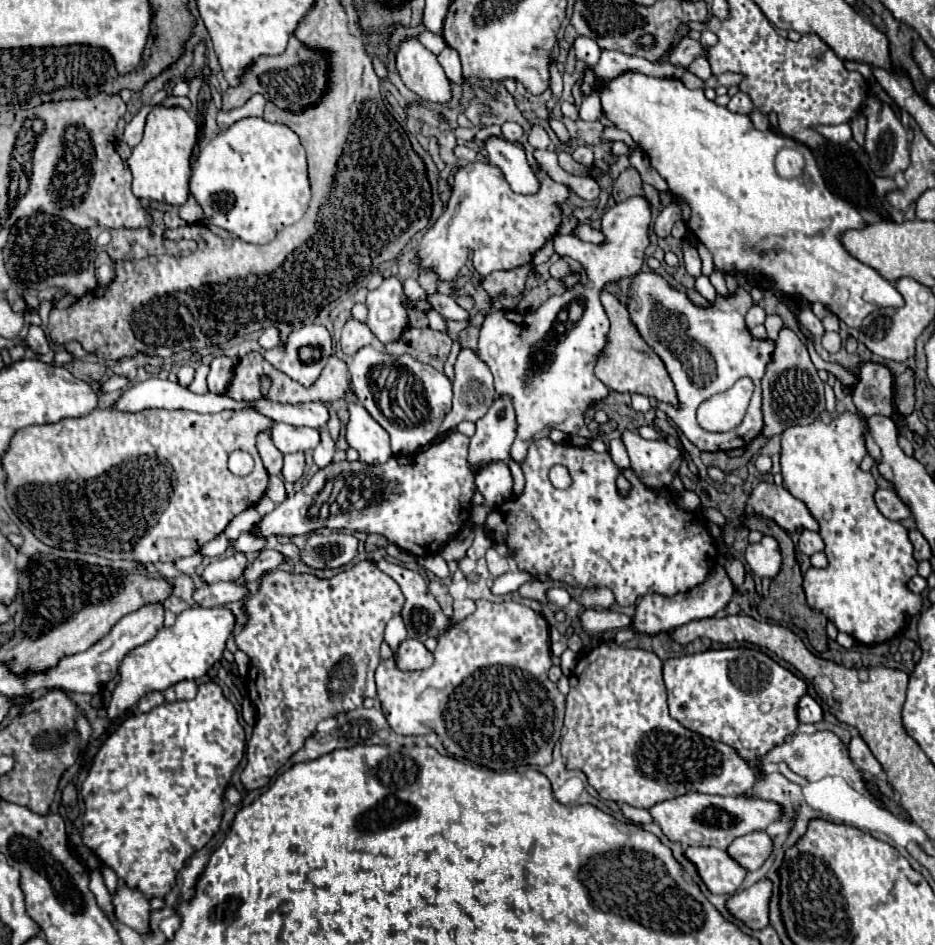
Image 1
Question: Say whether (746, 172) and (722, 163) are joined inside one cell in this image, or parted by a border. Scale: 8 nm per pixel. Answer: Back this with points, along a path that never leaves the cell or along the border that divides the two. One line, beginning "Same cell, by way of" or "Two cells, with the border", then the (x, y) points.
Same cell, by way of (734, 161)

